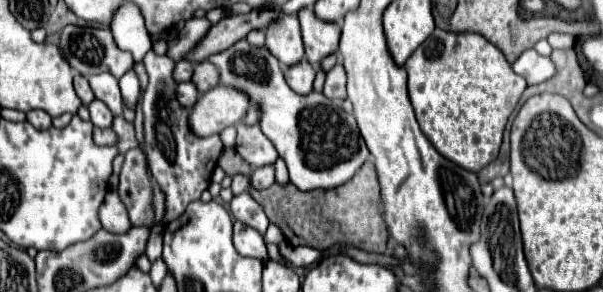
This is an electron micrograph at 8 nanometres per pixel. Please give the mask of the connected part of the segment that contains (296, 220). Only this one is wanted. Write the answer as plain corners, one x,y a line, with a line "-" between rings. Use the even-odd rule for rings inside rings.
365,161
365,165
355,173
351,181
335,189
327,189
327,191
315,189
311,193
303,193
295,189
291,183
285,187
275,183
263,191
251,189
251,195
263,207
269,221
279,225
285,239
295,247
307,245
315,249
329,249
333,245
345,243
373,253
385,253
387,249
389,233
379,213
381,191
379,191
379,181
373,161
-
323,211
325,211
325,219
323,219

